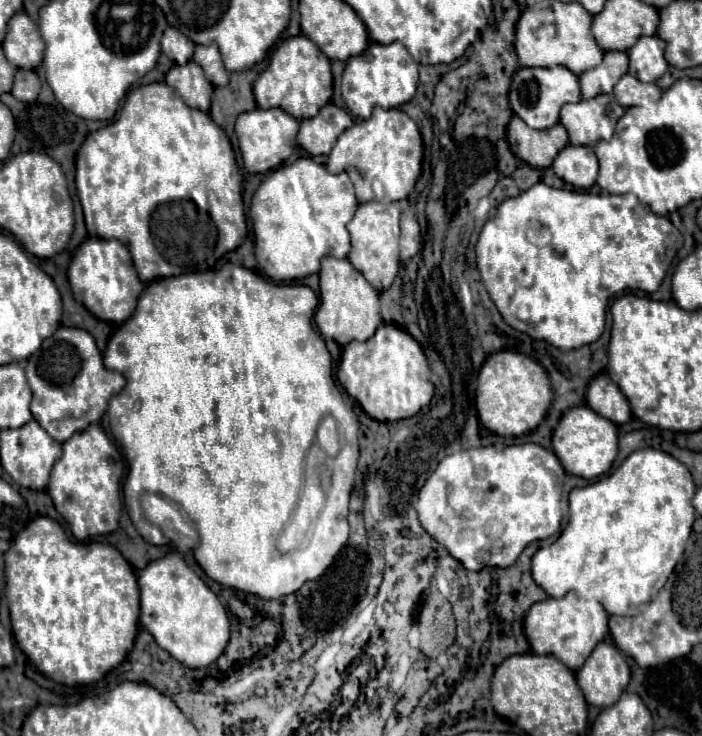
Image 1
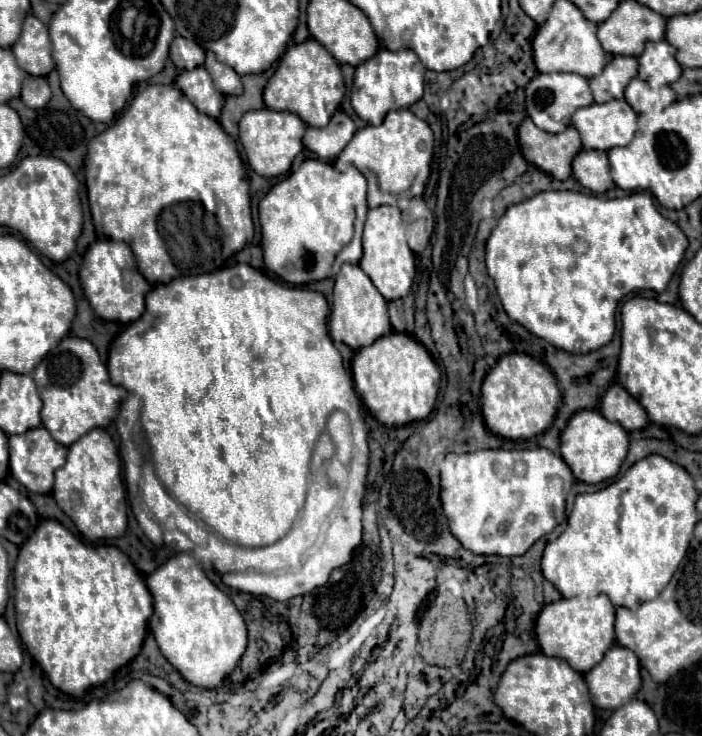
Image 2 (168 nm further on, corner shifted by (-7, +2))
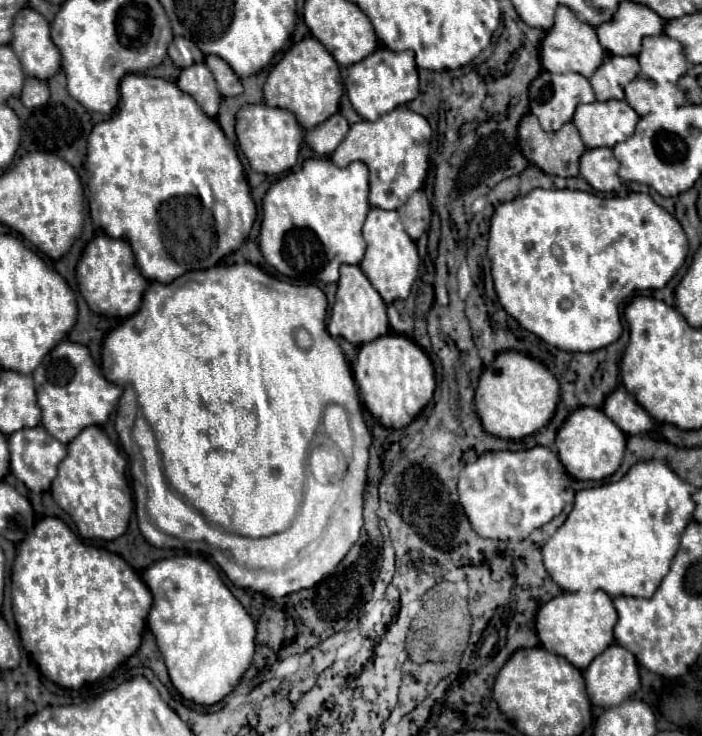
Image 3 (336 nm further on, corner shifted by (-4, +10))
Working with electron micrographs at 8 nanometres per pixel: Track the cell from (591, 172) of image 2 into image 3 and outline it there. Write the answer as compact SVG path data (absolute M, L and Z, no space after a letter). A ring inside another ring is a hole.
M590 148L580 156L580 176L598 192L620 188L618 164L610 148Z

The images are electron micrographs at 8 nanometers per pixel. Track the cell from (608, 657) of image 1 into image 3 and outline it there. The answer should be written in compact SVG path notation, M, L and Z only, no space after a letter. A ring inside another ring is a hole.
M610 644L584 670L586 690L594 706L616 706L640 688L638 664L632 652L620 644Z

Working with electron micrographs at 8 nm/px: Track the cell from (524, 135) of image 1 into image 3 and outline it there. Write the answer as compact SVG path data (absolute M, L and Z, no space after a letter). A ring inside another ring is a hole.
M526 114L518 126L518 138L520 138L520 148L528 162L536 164L540 170L546 174L554 176L576 176L578 174L578 158L586 150L586 146L580 140L580 134L576 132L576 126L572 122L564 124L558 132L544 132L536 120L536 116Z

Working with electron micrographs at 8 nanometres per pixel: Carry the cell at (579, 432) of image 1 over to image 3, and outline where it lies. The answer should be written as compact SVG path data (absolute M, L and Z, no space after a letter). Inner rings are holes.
M576 408L556 434L556 450L566 472L578 480L602 480L614 474L622 462L626 434L598 408Z

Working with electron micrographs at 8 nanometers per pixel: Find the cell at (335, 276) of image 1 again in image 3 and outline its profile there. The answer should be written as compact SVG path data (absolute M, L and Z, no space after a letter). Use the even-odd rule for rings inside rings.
M352 264L340 266L340 280L338 280L338 290L330 312L330 320L328 320L328 332L332 336L346 338L354 346L366 344L368 340L374 340L376 336L384 336L390 332L386 304L358 266Z

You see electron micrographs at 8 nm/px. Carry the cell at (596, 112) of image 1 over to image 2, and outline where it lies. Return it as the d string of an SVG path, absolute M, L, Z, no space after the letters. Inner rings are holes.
M625 100L591 104L573 114L583 150L611 150L627 146L637 128L637 114Z

